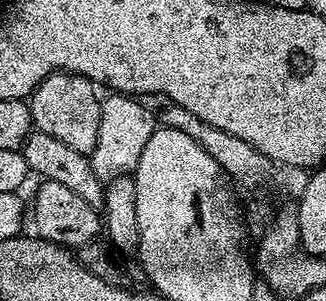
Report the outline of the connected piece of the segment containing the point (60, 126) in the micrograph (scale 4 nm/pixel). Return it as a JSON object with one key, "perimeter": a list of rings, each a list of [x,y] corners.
{"perimeter":[[[64,71],[53,73],[49,78],[42,80],[29,97],[32,125],[45,134],[53,134],[53,138],[65,142],[65,146],[71,147],[72,150],[77,150],[77,154],[90,156],[97,146],[97,134],[101,130],[101,110],[103,109],[101,96],[95,92],[98,92],[96,85],[83,76]]]}

